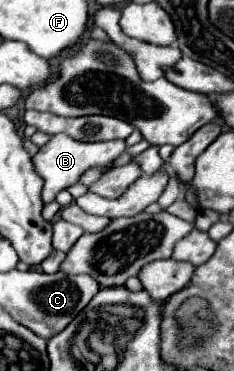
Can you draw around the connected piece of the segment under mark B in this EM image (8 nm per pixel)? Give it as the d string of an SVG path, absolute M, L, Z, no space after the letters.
M55 134L51 140L31 158L35 172L43 178L43 192L41 198L45 204L49 204L61 190L67 190L69 186L77 184L81 176L91 168L105 168L105 172L111 170L111 164L117 160L117 156L125 150L125 140L109 140L109 142L77 142L65 134Z

